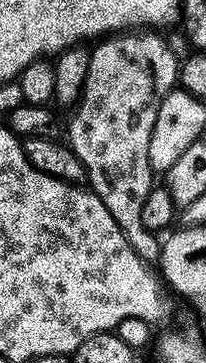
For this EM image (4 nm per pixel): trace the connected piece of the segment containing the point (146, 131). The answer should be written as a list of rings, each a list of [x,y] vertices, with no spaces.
[[[133,30],[118,33],[102,39],[91,51],[89,77],[83,87],[74,114],[67,122],[65,140],[75,152],[87,172],[86,183],[90,191],[105,202],[105,210],[113,214],[113,222],[121,226],[133,250],[142,260],[155,262],[159,259],[161,240],[154,232],[149,232],[142,224],[145,200],[153,187],[153,173],[149,162],[149,142],[153,138],[153,125],[157,120],[160,104],[174,91],[180,75],[180,61],[170,46],[153,30]]]

